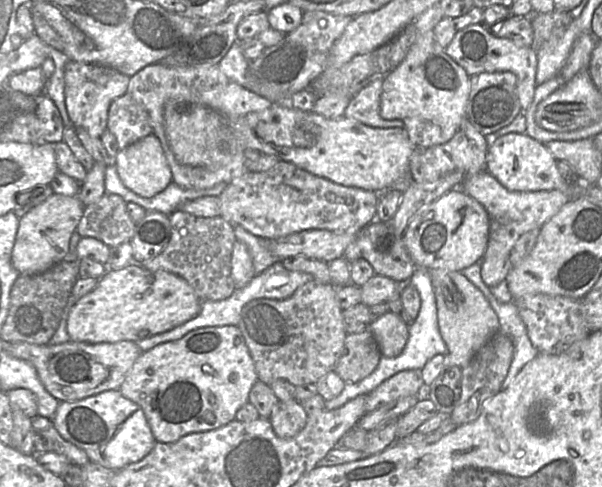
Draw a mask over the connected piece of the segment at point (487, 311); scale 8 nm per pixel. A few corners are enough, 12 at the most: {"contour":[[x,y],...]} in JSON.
{"contour":[[426,269],[439,331],[464,368],[500,331],[497,314],[461,272]]}

